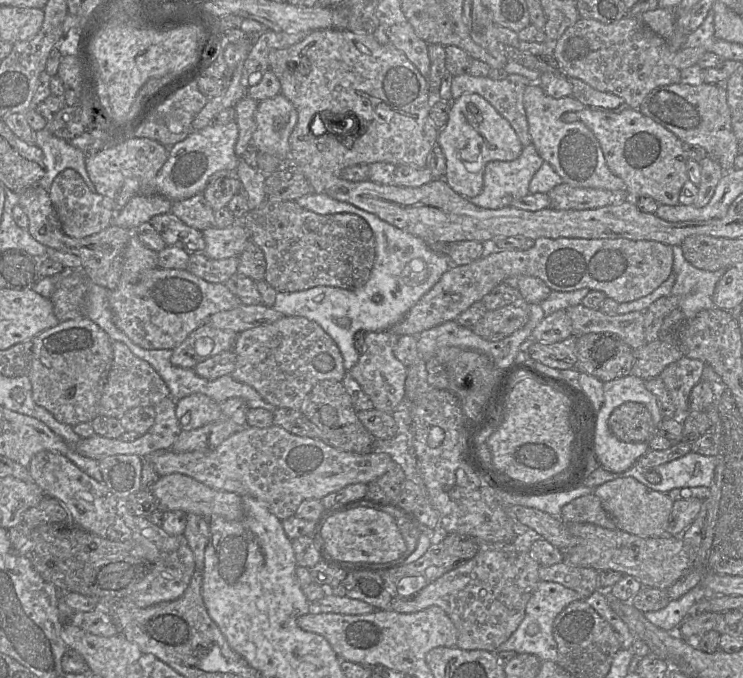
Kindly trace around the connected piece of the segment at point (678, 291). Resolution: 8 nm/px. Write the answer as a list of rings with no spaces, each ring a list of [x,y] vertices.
[[[680,245],[672,246],[673,250],[673,268],[669,277],[652,293],[637,300],[625,303],[619,303],[617,314],[626,314],[633,311],[645,311],[654,301],[667,296],[674,295],[680,297],[679,308],[683,311],[685,319],[694,318],[700,311],[714,308],[712,296],[716,285],[727,269],[722,268],[717,271],[707,271],[696,268],[689,263],[681,249]]]

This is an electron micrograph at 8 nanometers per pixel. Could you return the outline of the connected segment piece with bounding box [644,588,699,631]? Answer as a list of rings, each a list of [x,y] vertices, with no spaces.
[[[699,588],[685,593],[678,599],[670,600],[661,610],[644,613],[644,616],[662,630],[676,631],[681,622],[692,613],[692,608],[698,599]]]

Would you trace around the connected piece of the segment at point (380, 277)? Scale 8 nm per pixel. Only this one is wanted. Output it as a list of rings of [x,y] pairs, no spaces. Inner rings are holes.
[[[323,192],[306,194],[295,202],[316,214],[356,214],[366,221],[374,235],[373,268],[368,280],[360,288],[349,290],[333,286],[316,286],[303,291],[277,292],[272,305],[273,309],[284,316],[301,316],[320,325],[337,345],[343,358],[343,366],[349,371],[360,356],[353,343],[355,333],[389,331],[439,281],[450,268],[451,262],[446,254],[433,251],[422,239],[381,220],[375,214],[335,200]],[[413,259],[422,261],[424,269],[421,272],[410,272],[410,262]],[[376,294],[382,296],[379,303],[373,301]]]

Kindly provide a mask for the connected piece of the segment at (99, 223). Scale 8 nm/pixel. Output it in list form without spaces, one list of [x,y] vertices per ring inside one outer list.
[[[73,169],[61,171],[53,180],[48,195],[58,218],[61,231],[72,238],[97,234],[110,226],[114,212],[104,207],[104,196],[91,192],[81,176]]]

